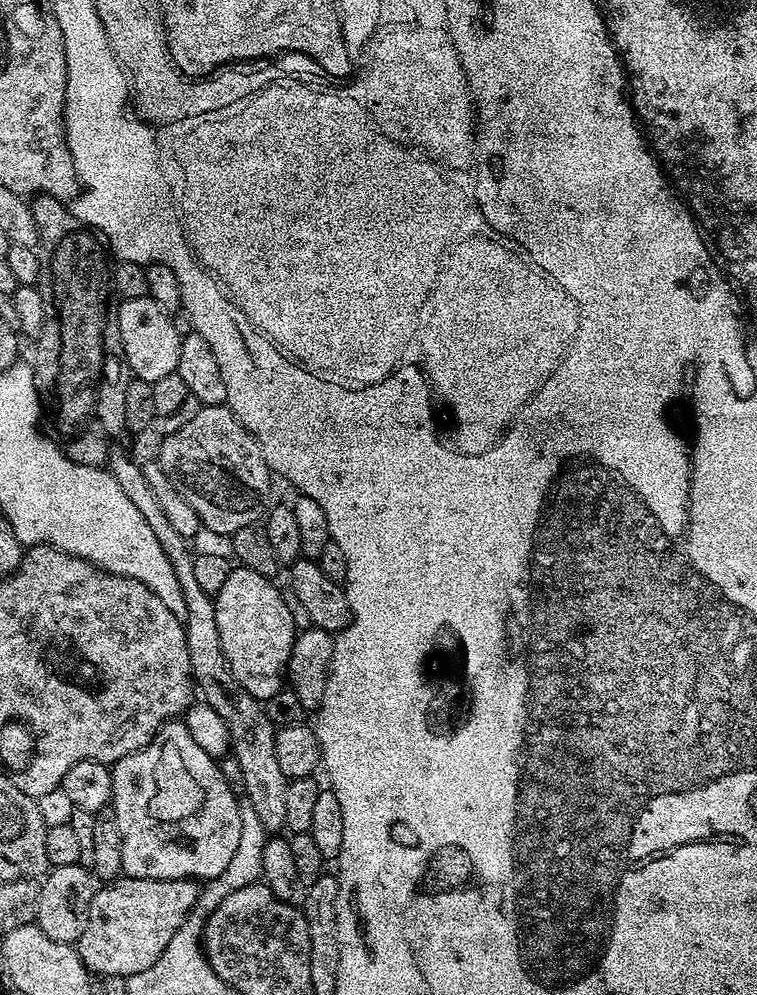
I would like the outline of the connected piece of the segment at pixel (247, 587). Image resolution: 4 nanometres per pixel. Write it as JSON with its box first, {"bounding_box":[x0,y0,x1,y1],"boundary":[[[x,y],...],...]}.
{"bounding_box":[214,567,298,701],"boundary":[[[233,567],[230,578],[214,597],[218,618],[218,638],[222,638],[222,654],[238,678],[238,682],[255,700],[266,701],[286,684],[286,669],[290,650],[296,641],[298,629],[291,617],[290,609],[283,601],[279,587],[254,570]]]}

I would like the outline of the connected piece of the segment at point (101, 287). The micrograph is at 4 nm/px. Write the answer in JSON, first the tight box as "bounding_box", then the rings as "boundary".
{"bounding_box":[31,194,130,465],"boundary":[[[38,194],[31,199],[34,222],[40,231],[38,251],[40,254],[40,283],[42,306],[46,306],[46,322],[40,335],[35,337],[36,389],[46,420],[52,423],[46,435],[60,451],[76,464],[107,465],[110,443],[115,436],[126,432],[126,386],[130,379],[128,365],[124,363],[122,338],[116,317],[114,289],[110,271],[110,252],[105,241],[87,224],[76,217],[65,201],[52,195]]]}

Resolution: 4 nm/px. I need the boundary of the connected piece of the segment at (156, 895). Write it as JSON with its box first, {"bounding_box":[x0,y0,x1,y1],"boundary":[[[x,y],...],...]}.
{"bounding_box":[78,875,201,978],"boundary":[[[121,875],[119,878],[107,881],[97,887],[94,898],[90,902],[90,914],[86,918],[86,930],[82,930],[82,938],[78,941],[78,951],[82,962],[89,972],[103,978],[108,975],[133,976],[158,962],[170,946],[170,938],[178,934],[182,922],[195,908],[201,885],[194,880],[170,878],[169,880],[155,880],[154,878],[134,878]]]}

